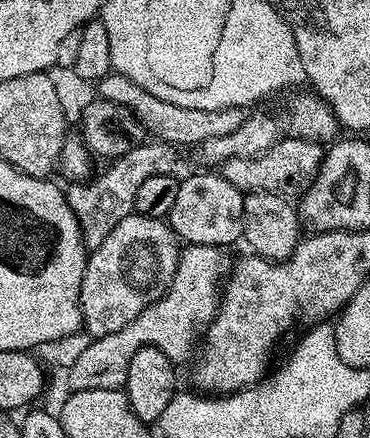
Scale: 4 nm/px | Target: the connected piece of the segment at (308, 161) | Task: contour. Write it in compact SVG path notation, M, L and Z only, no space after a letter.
M293 137L279 138L268 150L252 157L232 157L220 165L220 174L244 193L271 191L285 197L298 197L305 192L322 164L323 144Z

